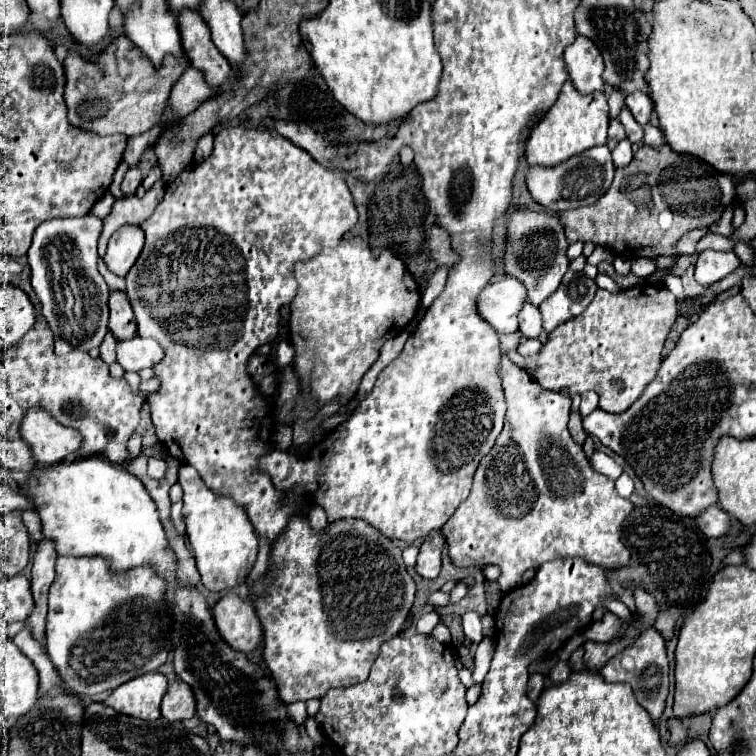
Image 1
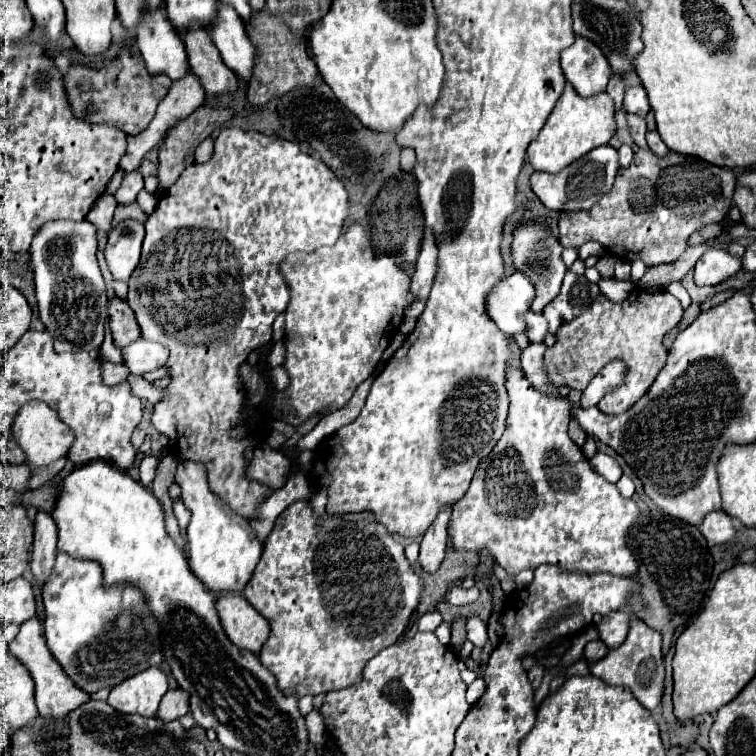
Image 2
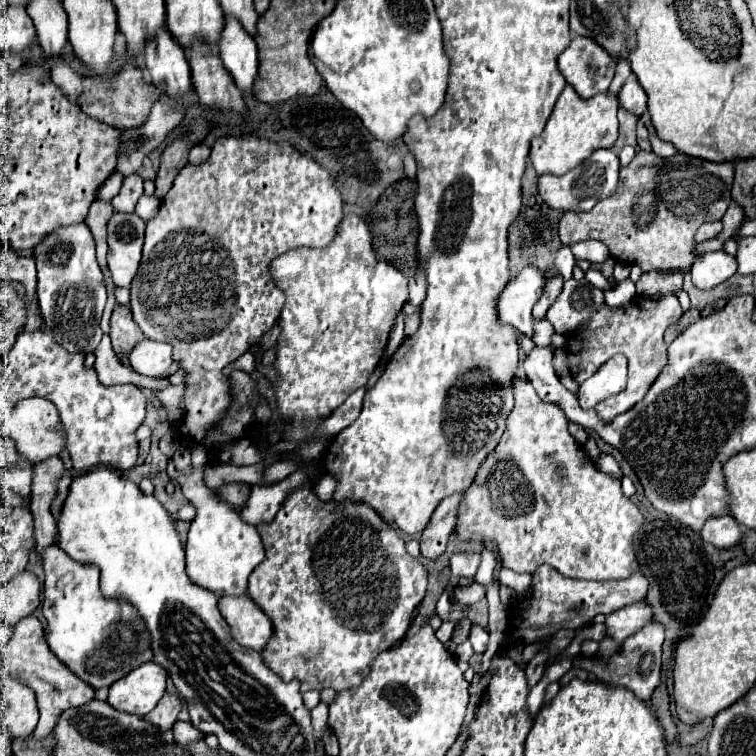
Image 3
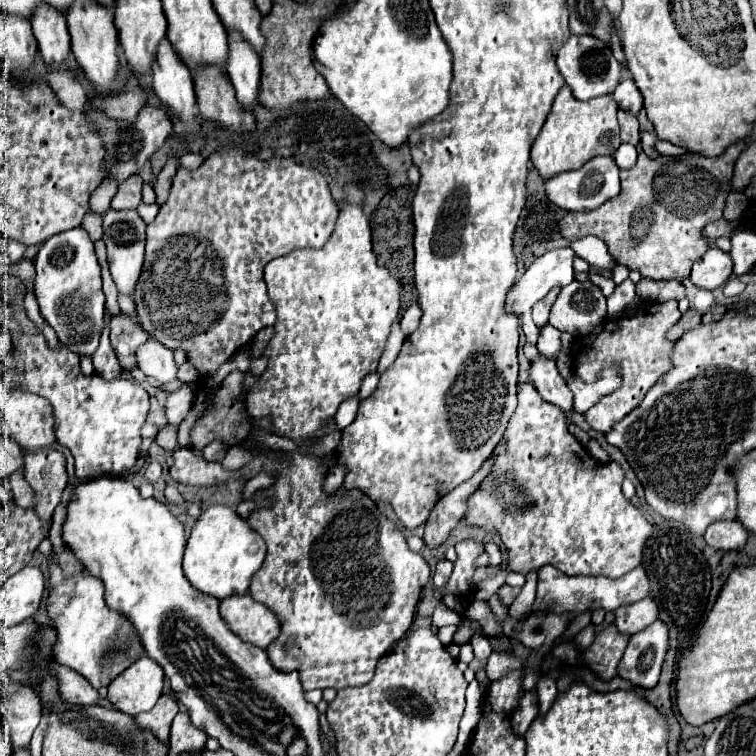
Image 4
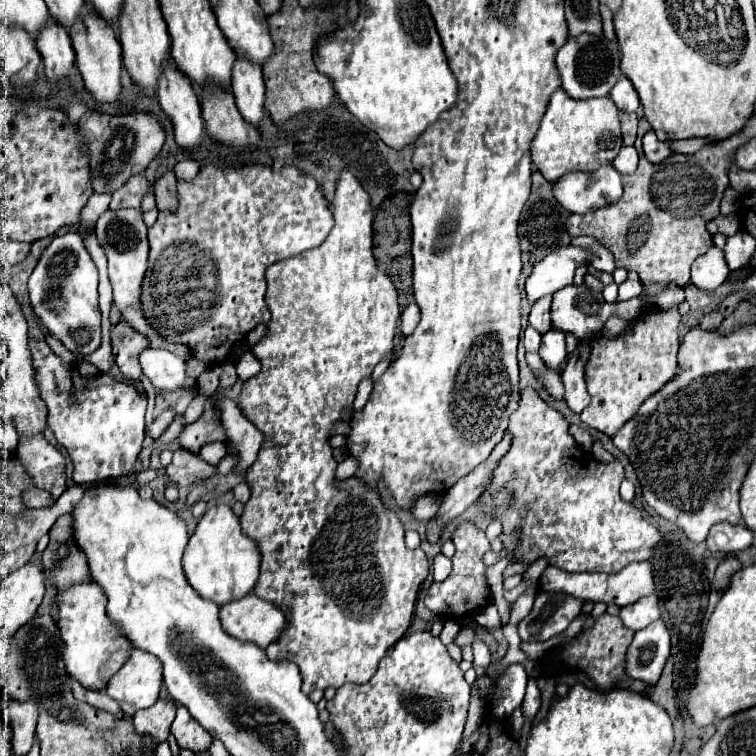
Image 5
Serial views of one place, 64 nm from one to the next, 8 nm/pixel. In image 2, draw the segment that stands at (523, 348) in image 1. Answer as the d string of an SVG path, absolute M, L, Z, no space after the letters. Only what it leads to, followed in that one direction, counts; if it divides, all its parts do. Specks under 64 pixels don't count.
M530 344L526 350L522 350L522 358L520 358L522 372L526 374L528 382L544 396L558 396L568 400L568 396L562 396L560 388L550 382L544 362L544 352L546 352L546 344Z

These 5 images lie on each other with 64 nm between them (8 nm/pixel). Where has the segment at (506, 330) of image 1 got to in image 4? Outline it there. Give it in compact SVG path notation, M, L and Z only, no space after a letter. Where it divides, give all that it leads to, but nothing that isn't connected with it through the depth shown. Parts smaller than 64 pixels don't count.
M556 248L556 250L550 250L544 256L540 256L538 260L534 260L532 266L524 272L524 276L518 278L518 282L512 286L512 290L508 294L508 310L510 312L516 312L518 316L524 316L524 318L520 318L522 320L522 330L524 330L524 334L526 334L526 338L528 338L530 344L536 344L538 342L538 334L540 334L540 330L534 326L534 322L530 318L532 306L538 300L542 300L552 288L568 286L574 280L574 268L572 268L574 258L576 258L576 252L572 248Z

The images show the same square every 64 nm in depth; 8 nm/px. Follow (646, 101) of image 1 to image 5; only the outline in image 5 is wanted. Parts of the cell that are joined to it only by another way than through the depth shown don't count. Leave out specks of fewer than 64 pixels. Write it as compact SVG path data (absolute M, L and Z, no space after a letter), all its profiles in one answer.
M626 76L618 78L618 82L610 90L610 98L616 104L616 108L622 110L622 112L636 112L640 108L638 94L636 94L632 82Z

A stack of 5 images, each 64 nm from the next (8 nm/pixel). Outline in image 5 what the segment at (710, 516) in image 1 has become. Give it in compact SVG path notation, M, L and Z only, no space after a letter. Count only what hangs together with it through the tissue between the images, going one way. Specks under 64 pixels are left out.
M724 522L718 526L712 526L706 538L710 552L724 552L724 554L746 550L752 546L752 542L754 542L754 532L748 530L744 524L732 526Z

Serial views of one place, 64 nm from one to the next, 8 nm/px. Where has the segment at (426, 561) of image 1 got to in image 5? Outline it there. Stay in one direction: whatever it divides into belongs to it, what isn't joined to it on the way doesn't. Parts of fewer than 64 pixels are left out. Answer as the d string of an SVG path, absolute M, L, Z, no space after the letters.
M506 432L504 438L492 450L492 454L478 468L474 468L468 476L460 478L460 482L456 482L452 486L454 490L450 488L444 494L444 502L442 502L436 518L432 518L428 522L428 532L426 532L428 542L438 542L440 534L442 534L442 528L446 526L446 522L452 520L452 518L456 518L458 514L462 514L472 502L476 502L480 498L480 494L488 488L488 482L492 482L494 466L510 450L510 446L512 446L510 440L512 440L512 434Z

